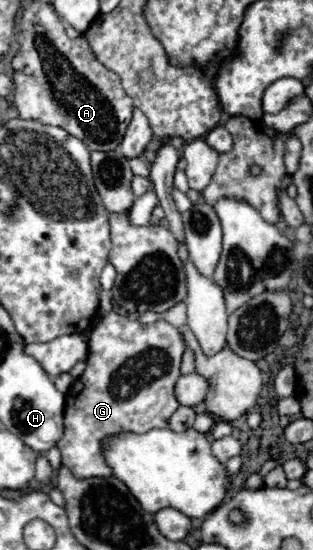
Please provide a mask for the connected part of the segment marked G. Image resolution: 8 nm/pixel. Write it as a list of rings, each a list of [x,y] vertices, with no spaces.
[[[108,312],[96,322],[88,340],[86,370],[66,392],[64,436],[56,444],[62,452],[62,464],[78,480],[112,474],[100,448],[106,436],[126,430],[140,434],[168,426],[168,418],[180,406],[174,398],[174,384],[180,376],[184,348],[182,334],[166,320],[142,324],[118,312]]]

